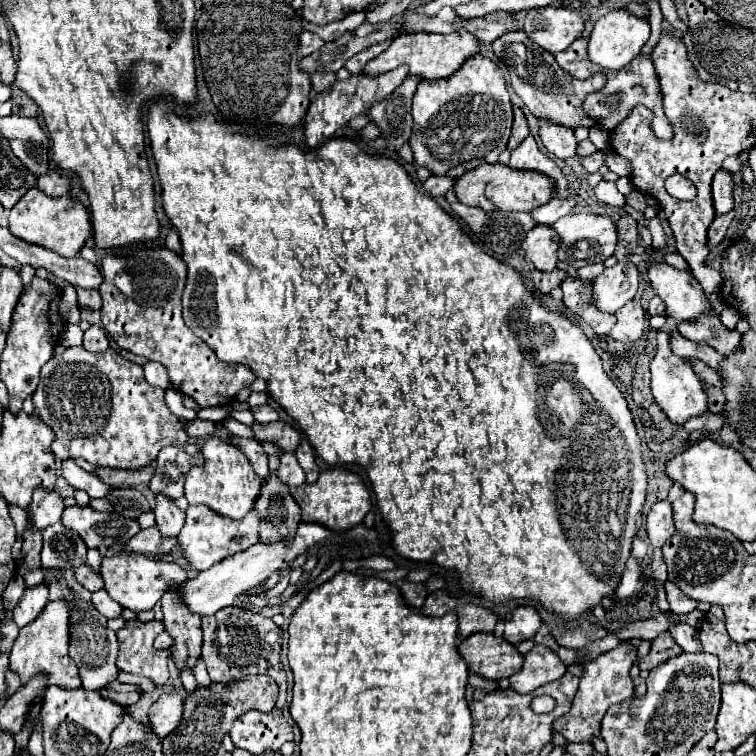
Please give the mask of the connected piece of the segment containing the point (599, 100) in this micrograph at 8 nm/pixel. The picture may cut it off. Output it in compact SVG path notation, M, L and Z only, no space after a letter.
M636 56L630 62L630 66L626 66L620 72L606 70L606 78L608 78L608 84L602 90L598 90L592 96L584 98L584 112L590 118L594 118L602 128L614 130L614 126L620 120L624 120L628 116L628 112L636 104L644 104L646 108L653 112L653 115L656 112L656 116L662 116L662 94L660 94L660 86L658 86L656 72L654 72L654 66L652 66L650 56Z

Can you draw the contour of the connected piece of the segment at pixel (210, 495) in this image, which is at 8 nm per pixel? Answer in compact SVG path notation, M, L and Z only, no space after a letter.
M216 436L206 440L202 448L202 456L204 456L204 464L192 468L188 474L188 482L184 490L188 504L204 504L216 514L224 514L226 518L232 520L244 518L252 510L262 486L258 474L252 470L246 456L238 448L230 446L228 440L220 440Z

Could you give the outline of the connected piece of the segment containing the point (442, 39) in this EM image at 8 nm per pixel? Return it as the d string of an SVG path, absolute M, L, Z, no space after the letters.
M458 30L452 34L428 34L428 32L402 34L392 40L388 50L384 50L380 56L368 62L368 66L364 66L364 74L378 76L402 64L408 64L408 76L420 76L422 80L440 80L454 74L464 64L464 60L472 58L474 54L478 54L478 40L466 30Z

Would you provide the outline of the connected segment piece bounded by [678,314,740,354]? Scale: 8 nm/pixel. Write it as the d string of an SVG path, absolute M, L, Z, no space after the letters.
M704 314L700 322L678 322L678 332L692 342L706 342L720 354L732 354L740 344L740 334L722 326L718 314Z

